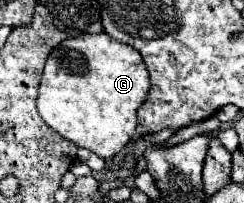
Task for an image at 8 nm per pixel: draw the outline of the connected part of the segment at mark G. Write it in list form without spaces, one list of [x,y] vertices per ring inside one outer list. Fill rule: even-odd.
[[[84,33],[78,37],[64,39],[58,47],[54,47],[54,51],[50,51],[42,71],[42,81],[38,85],[36,109],[44,123],[48,123],[54,131],[58,131],[62,137],[70,139],[78,147],[90,149],[100,157],[114,157],[132,139],[134,129],[138,125],[136,109],[146,99],[148,89],[148,71],[142,61],[142,55],[134,47],[114,41],[106,33]]]

